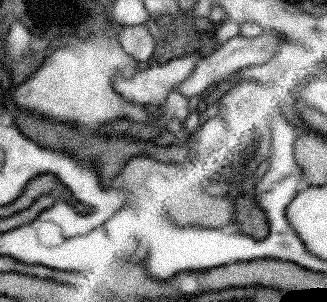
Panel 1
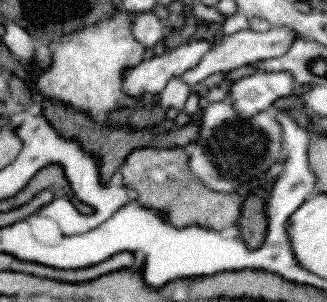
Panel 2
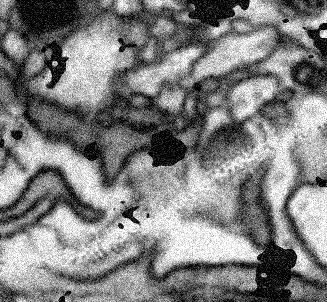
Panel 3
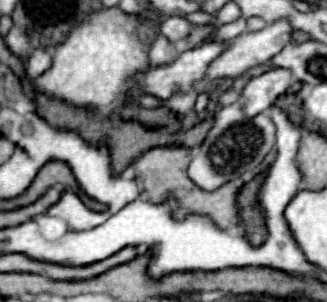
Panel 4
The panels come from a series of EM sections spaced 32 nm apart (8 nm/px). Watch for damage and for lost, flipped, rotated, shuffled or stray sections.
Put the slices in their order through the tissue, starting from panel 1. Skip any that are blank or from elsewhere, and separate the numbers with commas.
1, 2, 3, 4

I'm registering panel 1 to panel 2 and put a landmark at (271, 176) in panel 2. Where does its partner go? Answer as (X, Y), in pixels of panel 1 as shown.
(260, 173)

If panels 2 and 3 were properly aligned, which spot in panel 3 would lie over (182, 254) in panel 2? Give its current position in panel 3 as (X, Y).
(186, 246)

